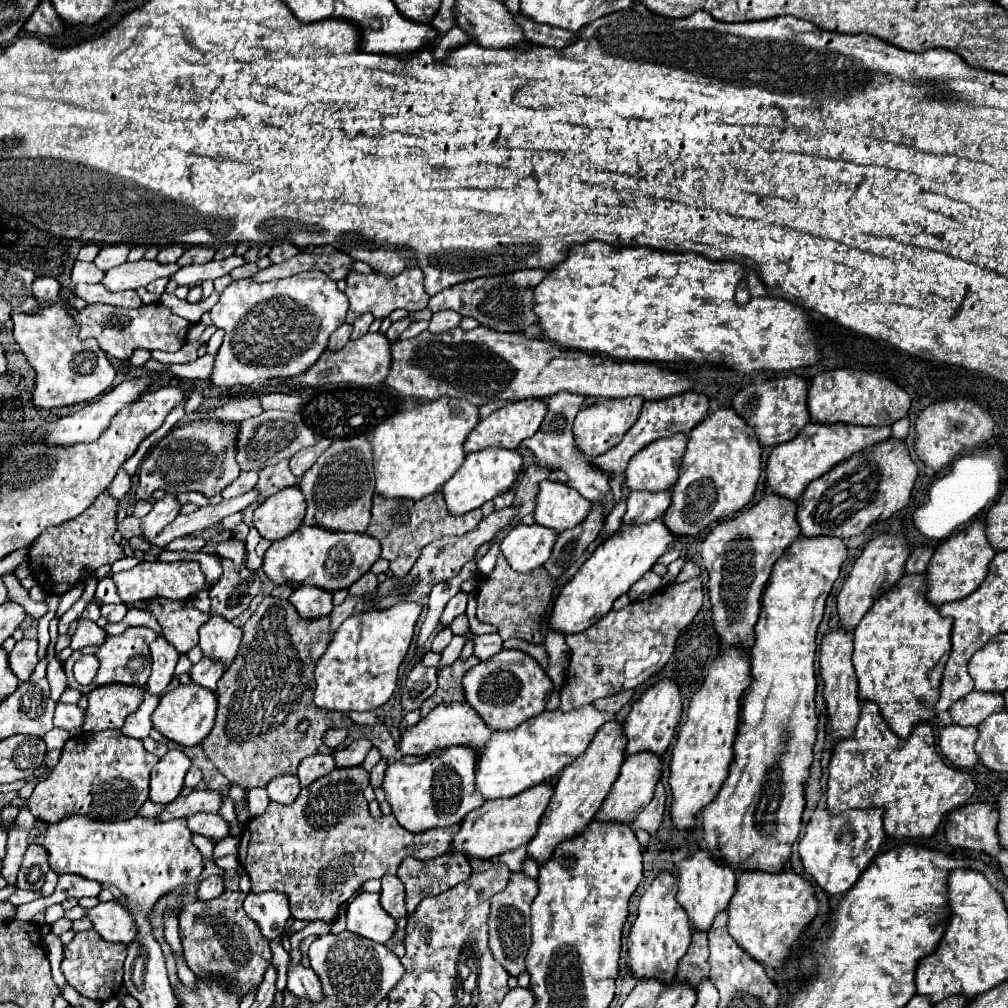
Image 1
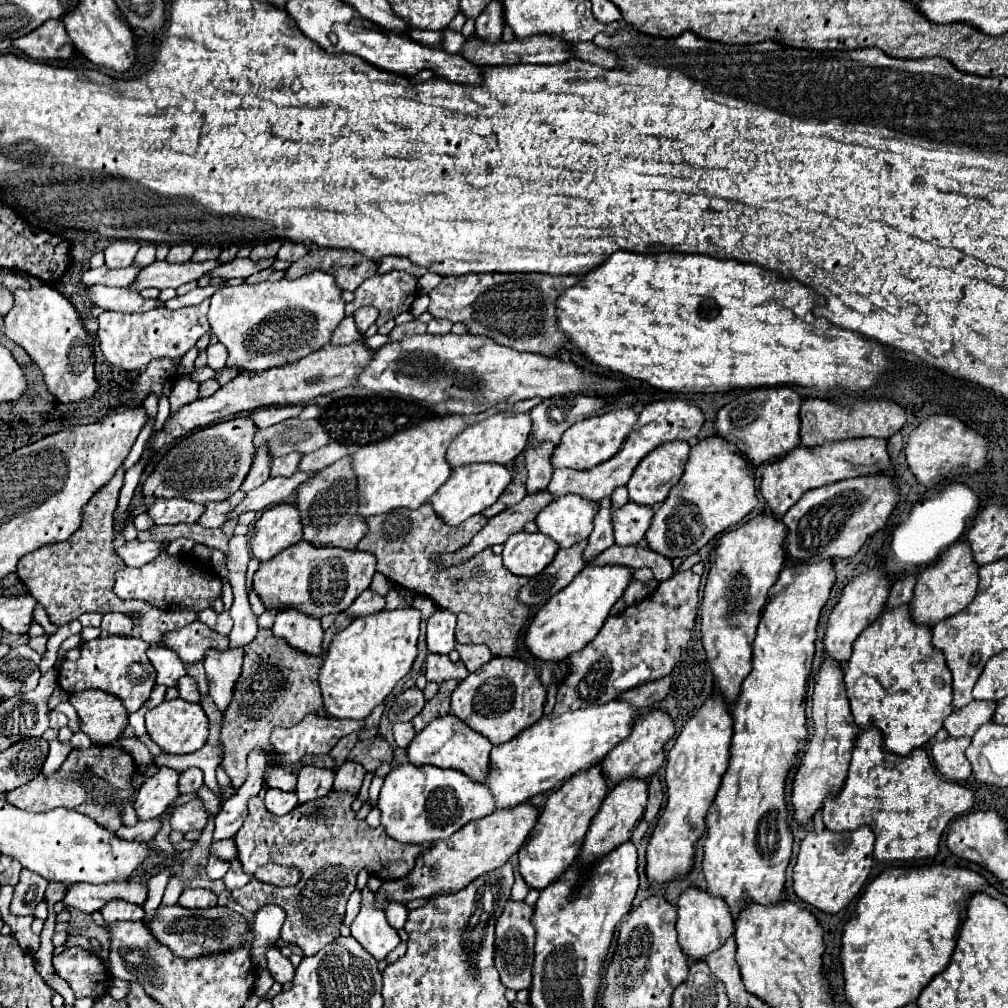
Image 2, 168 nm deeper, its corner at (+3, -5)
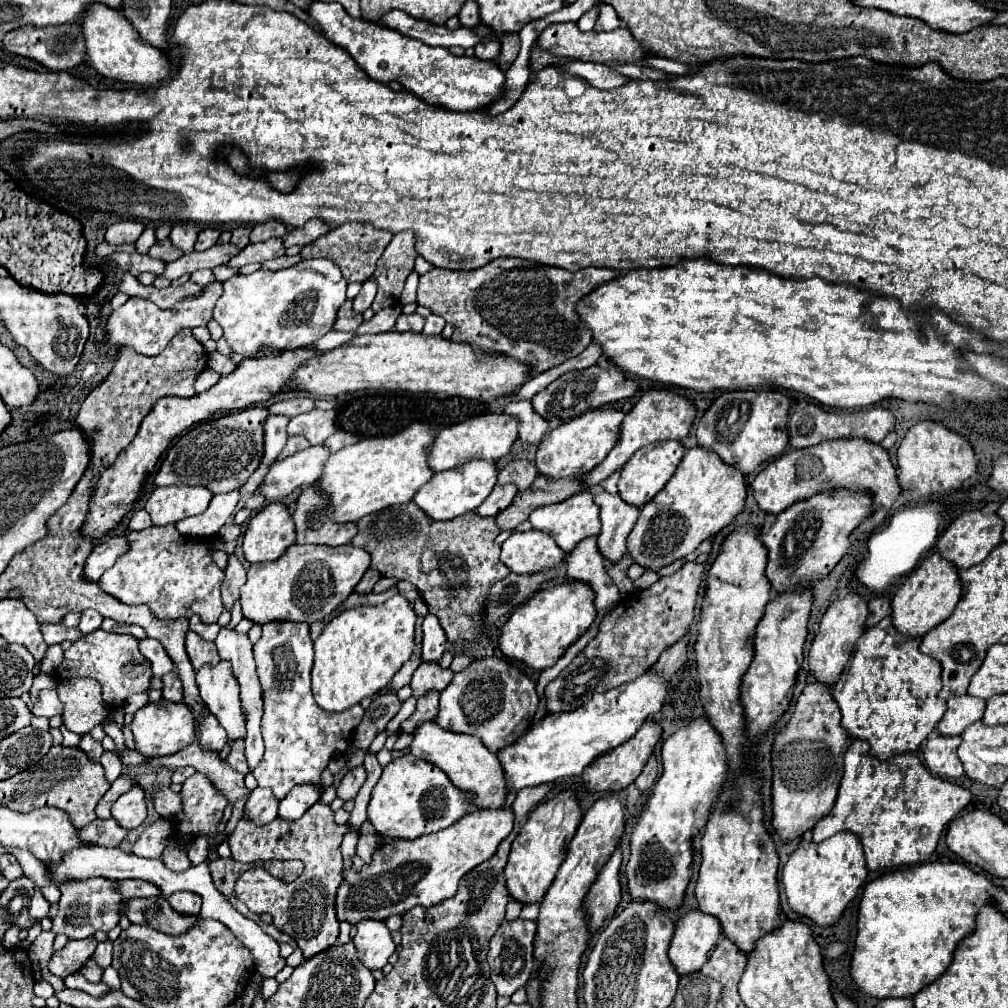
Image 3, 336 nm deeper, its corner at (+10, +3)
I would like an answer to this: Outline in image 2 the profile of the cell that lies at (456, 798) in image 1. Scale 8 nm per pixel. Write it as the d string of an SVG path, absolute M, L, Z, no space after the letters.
M400 764L390 770L380 790L378 808L386 834L398 842L424 844L450 838L466 822L488 816L496 810L494 798L484 784L476 784L460 770L438 766Z

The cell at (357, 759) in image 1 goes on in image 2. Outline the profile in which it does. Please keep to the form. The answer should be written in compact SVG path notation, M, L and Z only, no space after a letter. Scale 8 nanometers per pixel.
M346 760L346 762L338 768L338 772L336 772L334 788L336 788L336 790L348 790L348 792L356 794L356 792L360 790L360 786L362 786L364 774L366 774L366 770L364 770L362 764Z

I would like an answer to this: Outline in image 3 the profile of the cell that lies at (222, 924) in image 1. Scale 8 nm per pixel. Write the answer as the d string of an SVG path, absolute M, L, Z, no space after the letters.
M163 896L155 898L131 898L127 900L125 908L127 918L131 924L145 924L169 936L185 934L199 918L195 916L181 916L169 908L169 902Z

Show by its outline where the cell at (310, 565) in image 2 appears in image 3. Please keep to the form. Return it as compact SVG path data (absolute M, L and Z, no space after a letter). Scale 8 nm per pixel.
M293 544L289 550L277 560L277 562L263 562L263 564L251 564L247 570L247 582L241 586L241 608L243 618L255 622L255 624L267 624L267 622L317 622L327 618L359 584L365 570L369 568L371 556L363 548L355 548L351 544L327 548L317 544Z

